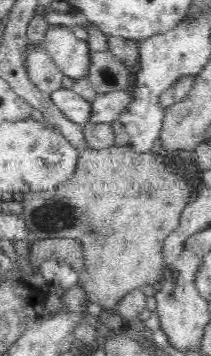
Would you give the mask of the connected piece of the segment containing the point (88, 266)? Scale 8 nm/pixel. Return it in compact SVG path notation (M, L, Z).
M129 146L81 152L73 175L51 190L27 192L23 195L21 217L30 232L31 241L69 237L83 246L85 265L78 281L87 299L116 312L117 304L133 289L157 287L165 268L163 245L165 239L180 225L180 218L193 190L187 179L187 165L173 160L174 154L155 154L153 150L140 153Z

